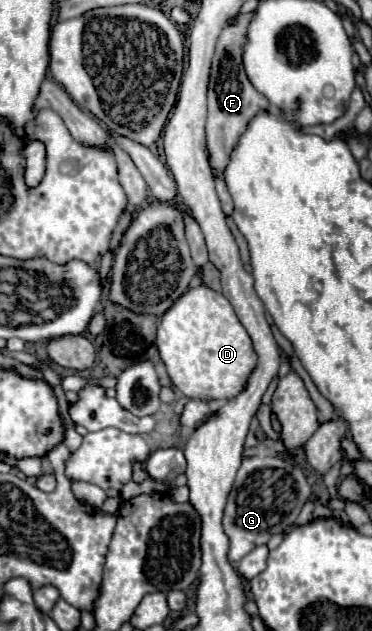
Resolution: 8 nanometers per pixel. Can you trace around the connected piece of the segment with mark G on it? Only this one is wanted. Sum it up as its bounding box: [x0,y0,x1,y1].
[223,456,311,560]

